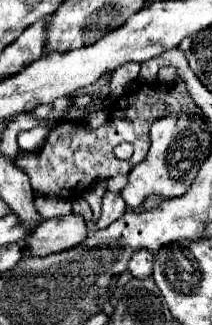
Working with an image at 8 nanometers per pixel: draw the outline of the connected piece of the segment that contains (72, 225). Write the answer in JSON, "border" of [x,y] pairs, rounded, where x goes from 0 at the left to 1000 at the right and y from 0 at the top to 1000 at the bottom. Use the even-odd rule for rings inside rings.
{"border":[[[330,655],[302,668],[217,674],[151,723],[113,735],[113,772],[208,791],[358,760],[406,735],[406,686],[377,662]]]}

